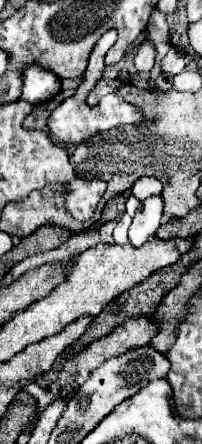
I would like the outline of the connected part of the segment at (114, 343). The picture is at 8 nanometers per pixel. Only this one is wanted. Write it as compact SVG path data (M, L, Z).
M129 319L129 323L123 323L117 331L113 331L113 335L107 335L101 341L93 341L89 345L89 359L81 359L81 369L75 367L75 391L87 381L91 371L105 363L109 357L117 357L125 351L147 345L155 333L157 327L151 319Z

